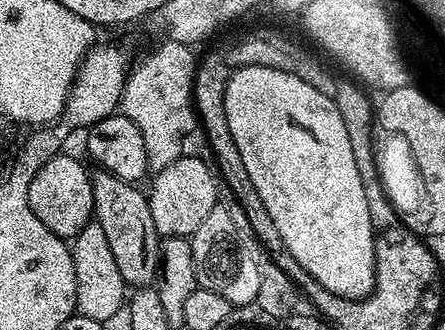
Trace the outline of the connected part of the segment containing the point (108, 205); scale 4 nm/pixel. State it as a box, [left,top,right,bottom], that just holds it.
[90,169,160,288]

